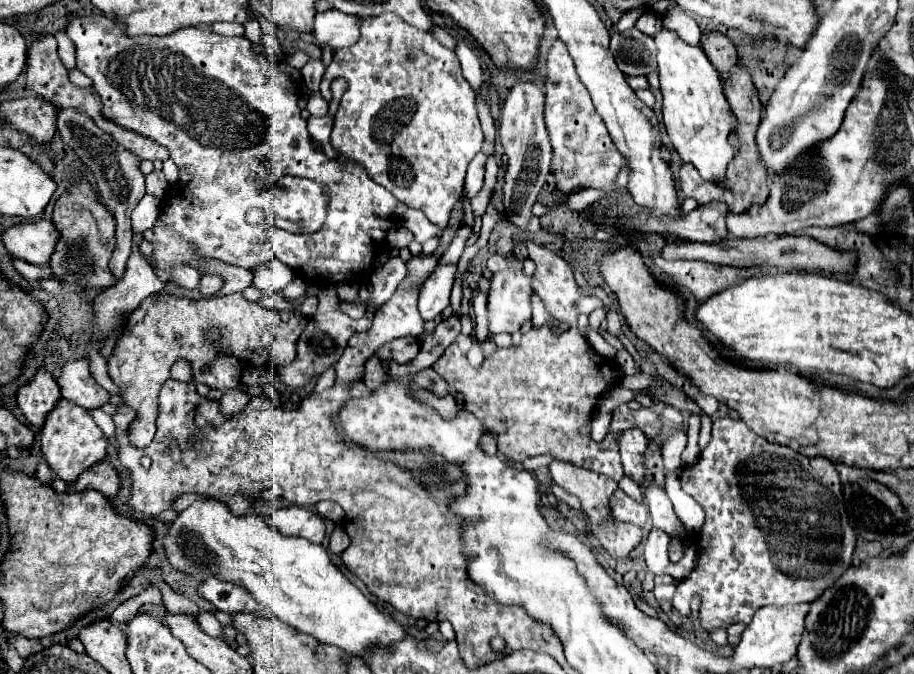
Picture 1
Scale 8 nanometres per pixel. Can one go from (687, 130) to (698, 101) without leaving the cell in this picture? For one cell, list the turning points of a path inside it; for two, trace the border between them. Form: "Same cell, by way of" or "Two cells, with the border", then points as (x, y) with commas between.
Same cell, by way of (689, 127)

